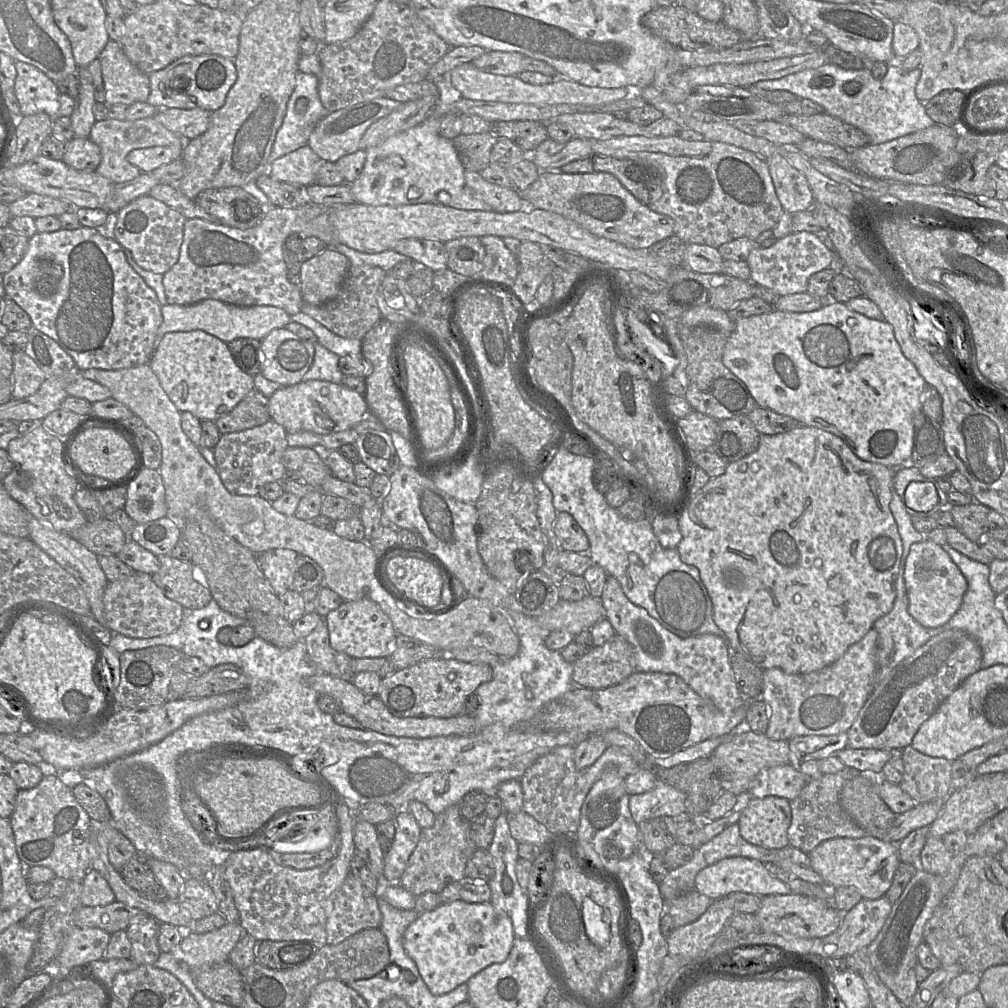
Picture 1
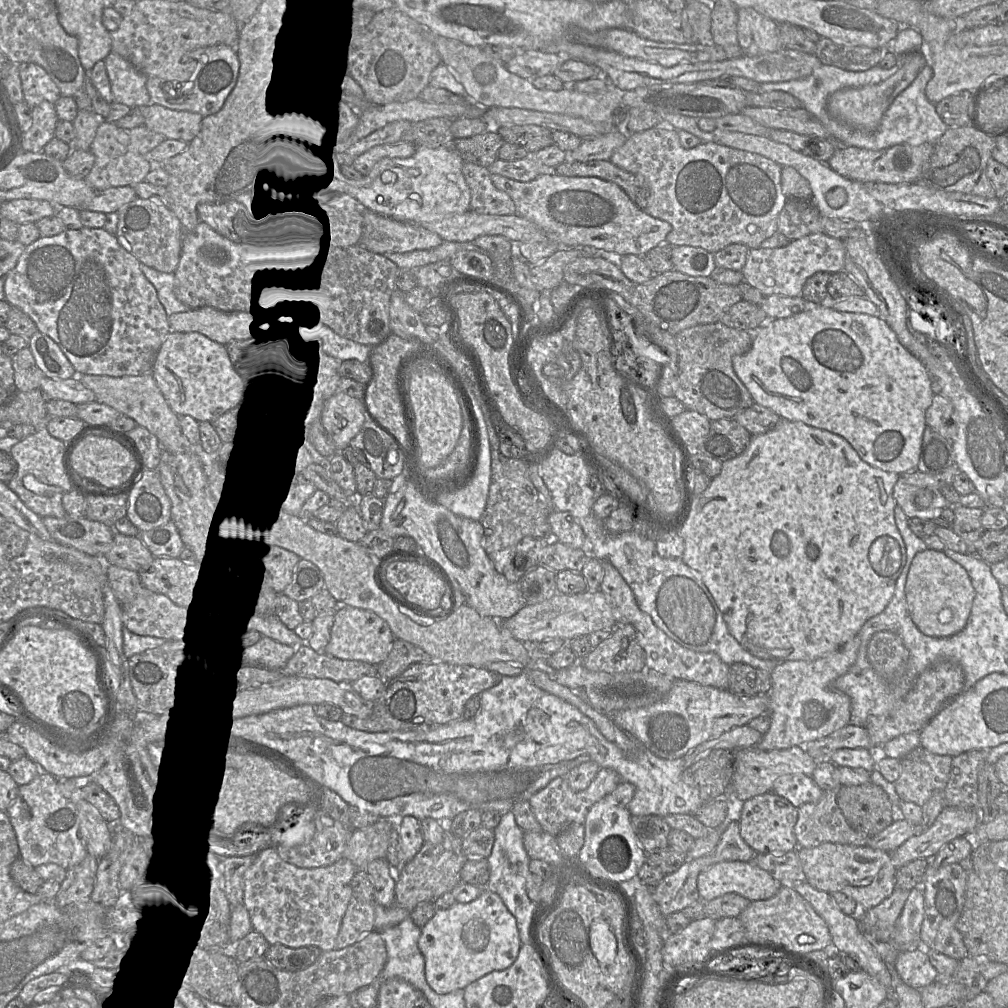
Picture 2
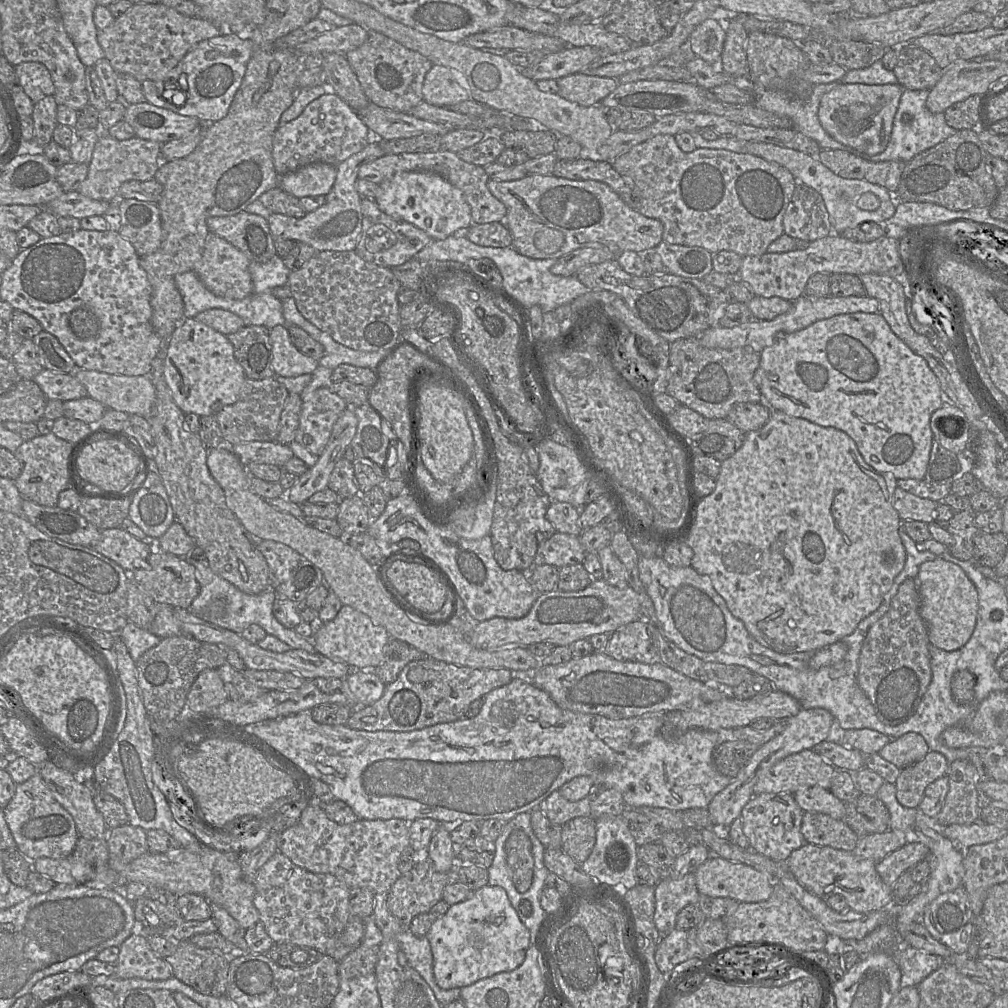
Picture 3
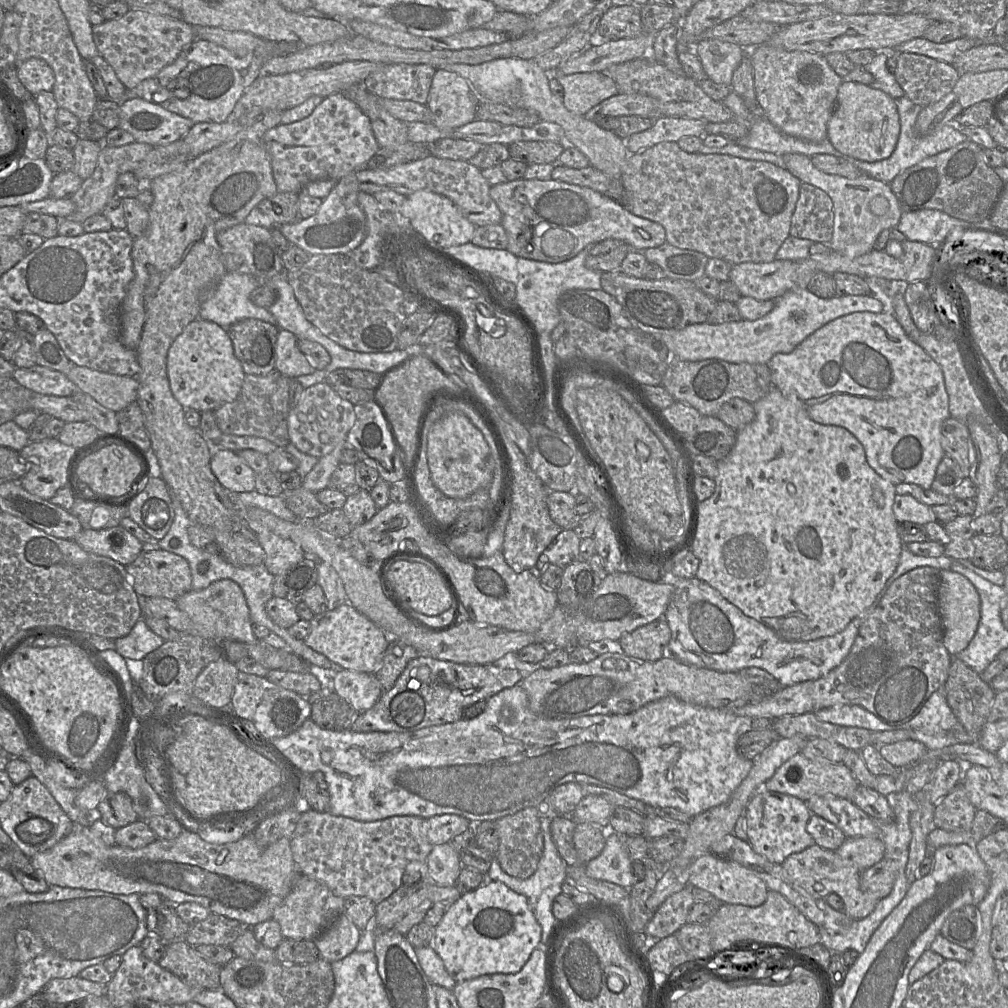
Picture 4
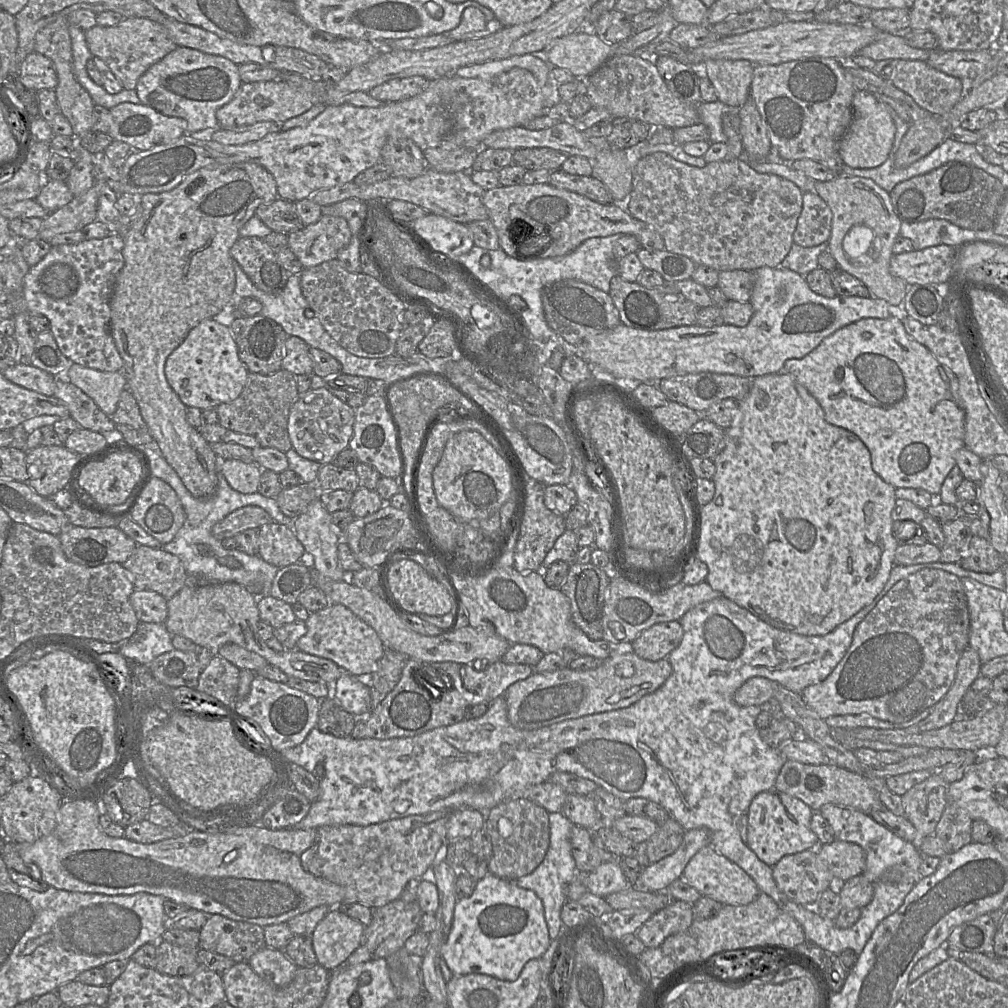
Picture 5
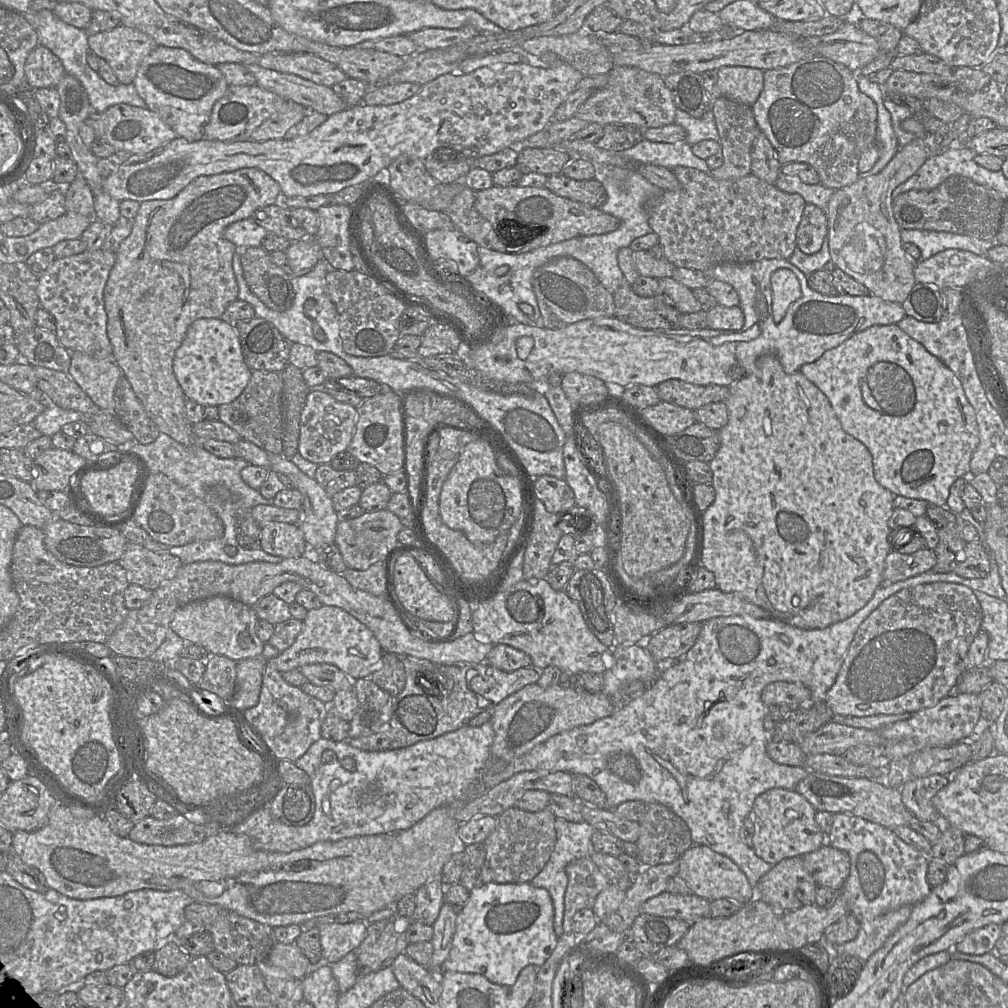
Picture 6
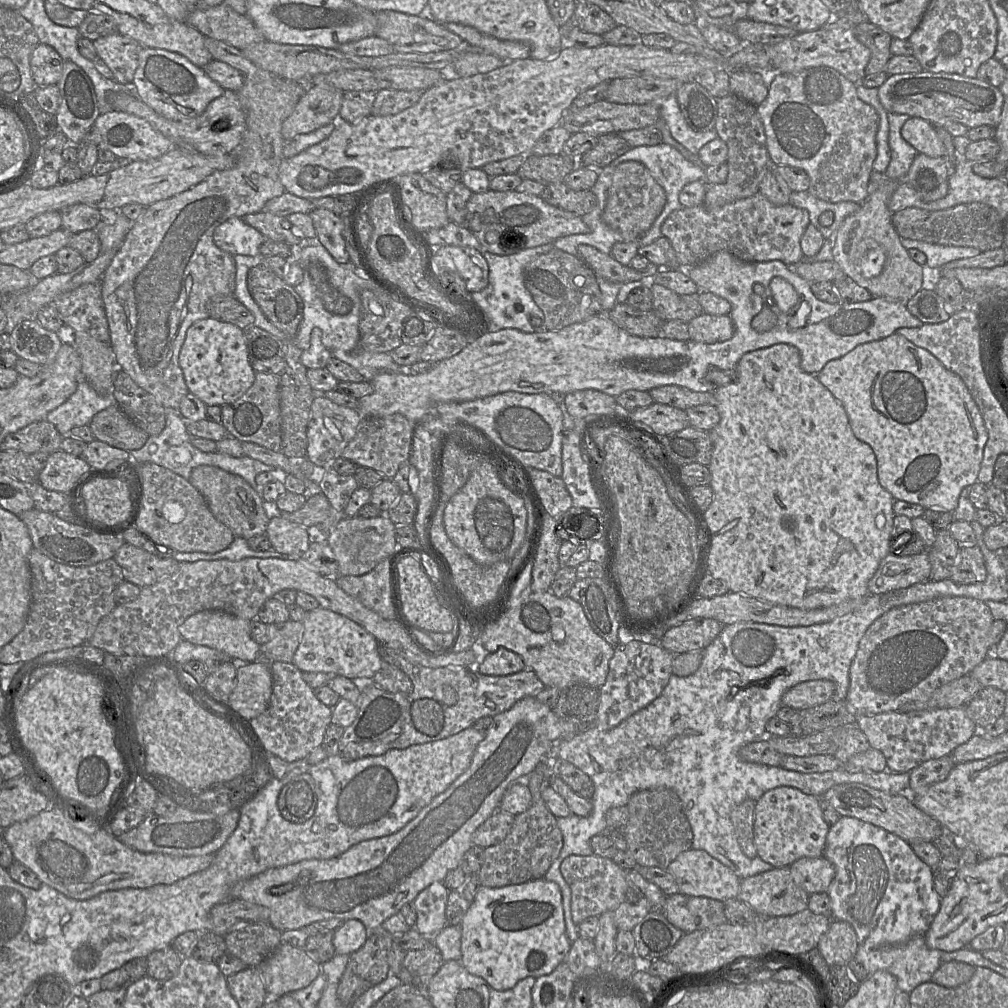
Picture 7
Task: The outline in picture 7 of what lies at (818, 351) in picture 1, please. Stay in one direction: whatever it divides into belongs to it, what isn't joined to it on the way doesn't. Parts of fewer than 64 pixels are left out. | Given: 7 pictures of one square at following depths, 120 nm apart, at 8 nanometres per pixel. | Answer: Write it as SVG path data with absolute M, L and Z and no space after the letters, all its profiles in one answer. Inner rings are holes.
M893 333L879 340L859 344L844 356L828 361L816 374L816 377L842 404L855 437L872 448L877 461L878 481L895 500L919 504L925 509L939 509L947 512L953 512L956 509L962 489L977 482L983 459L983 449L988 439L988 432L980 411L959 375L948 370L928 350L918 347L900 334Z

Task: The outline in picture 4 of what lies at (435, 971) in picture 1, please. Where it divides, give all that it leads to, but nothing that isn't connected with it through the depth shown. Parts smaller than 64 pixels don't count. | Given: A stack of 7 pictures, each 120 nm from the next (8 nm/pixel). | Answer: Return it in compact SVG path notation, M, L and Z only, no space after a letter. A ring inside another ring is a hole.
M486 874L486 881L481 886L479 886L474 891L462 894L455 903L453 903L446 909L441 922L434 928L434 939L432 947L442 959L447 972L456 981L456 983L459 983L488 974L515 974L519 972L529 960L534 949L540 944L541 937L541 925L539 924L533 911L531 910L527 898L522 894L516 893L501 881L488 880Z

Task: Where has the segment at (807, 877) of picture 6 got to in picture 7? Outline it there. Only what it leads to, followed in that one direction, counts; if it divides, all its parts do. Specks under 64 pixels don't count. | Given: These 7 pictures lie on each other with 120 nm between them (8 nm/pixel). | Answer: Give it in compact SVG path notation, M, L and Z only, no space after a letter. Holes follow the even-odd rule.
M783 867L741 879L736 899L749 905L760 917L778 917L793 915L807 909L809 894L795 883L789 867Z

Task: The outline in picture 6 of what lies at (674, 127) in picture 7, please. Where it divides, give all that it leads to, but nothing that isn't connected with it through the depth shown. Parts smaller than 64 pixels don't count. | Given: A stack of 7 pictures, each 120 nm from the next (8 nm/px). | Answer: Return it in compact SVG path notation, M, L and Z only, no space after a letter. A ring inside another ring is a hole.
M677 108L675 123L685 129L685 141L691 146L705 140L720 140L713 110L709 110L702 118L694 118Z

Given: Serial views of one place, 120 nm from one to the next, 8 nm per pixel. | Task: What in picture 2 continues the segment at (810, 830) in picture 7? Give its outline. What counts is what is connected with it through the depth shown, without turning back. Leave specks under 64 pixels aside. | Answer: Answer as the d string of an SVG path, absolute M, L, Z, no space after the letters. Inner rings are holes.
M771 791L743 801L738 807L740 835L758 854L784 854L796 850L798 846L794 827L797 818L798 808Z

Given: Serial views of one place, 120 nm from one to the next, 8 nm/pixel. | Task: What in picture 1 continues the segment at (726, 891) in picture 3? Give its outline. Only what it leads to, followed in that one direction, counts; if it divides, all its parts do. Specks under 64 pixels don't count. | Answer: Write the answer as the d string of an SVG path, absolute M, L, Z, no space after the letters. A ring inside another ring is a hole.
M745 857L724 858L702 869L695 878L694 889L709 897L712 901L726 897L731 893L743 892L757 896L787 895L791 889L779 879L773 877L764 863Z

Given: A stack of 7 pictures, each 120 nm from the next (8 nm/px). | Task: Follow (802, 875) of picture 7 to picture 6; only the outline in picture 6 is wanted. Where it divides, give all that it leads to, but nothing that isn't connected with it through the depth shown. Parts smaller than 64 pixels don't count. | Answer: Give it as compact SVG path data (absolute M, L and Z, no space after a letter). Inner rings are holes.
M825 843L801 857L818 887L840 891L850 873L850 859L846 852Z

